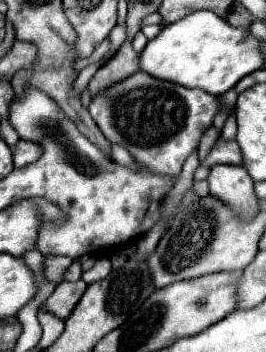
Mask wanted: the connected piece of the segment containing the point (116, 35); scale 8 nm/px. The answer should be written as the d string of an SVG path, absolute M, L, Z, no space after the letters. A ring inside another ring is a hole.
M117 24L117 26L111 30L109 38L111 38L111 50L107 52L107 56L109 56L109 54L113 56L113 54L119 50L119 46L125 42L125 38L127 38L127 30L125 30L125 24Z

